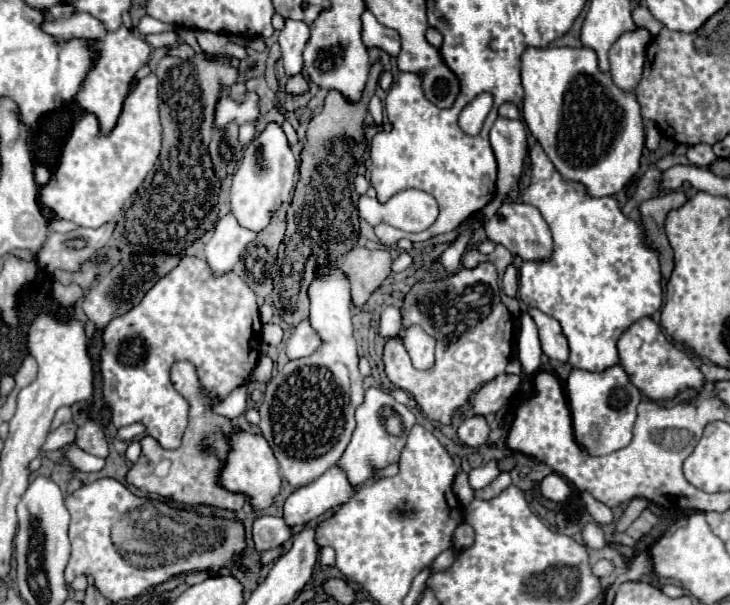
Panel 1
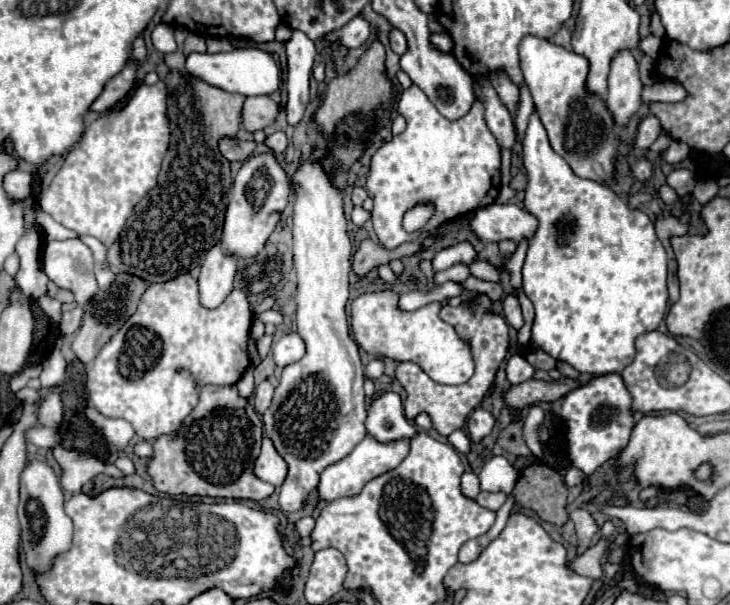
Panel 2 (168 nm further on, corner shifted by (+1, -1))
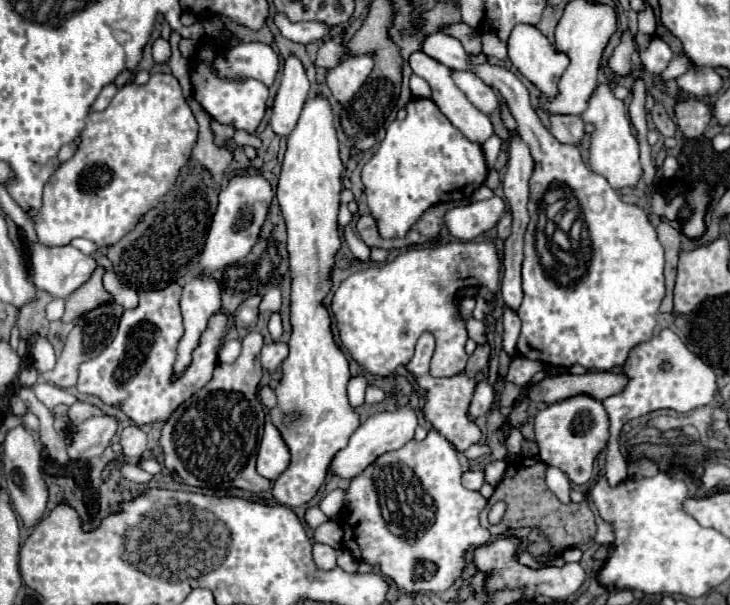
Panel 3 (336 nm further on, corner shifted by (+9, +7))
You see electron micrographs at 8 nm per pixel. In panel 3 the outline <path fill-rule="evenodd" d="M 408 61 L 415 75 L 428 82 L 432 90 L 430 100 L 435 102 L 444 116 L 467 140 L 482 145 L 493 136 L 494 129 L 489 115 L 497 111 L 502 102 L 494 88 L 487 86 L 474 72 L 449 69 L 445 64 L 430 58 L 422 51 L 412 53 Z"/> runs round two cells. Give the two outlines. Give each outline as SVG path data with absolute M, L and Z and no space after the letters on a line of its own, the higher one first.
M422 51L412 53L408 59L408 64L415 75L424 78L432 90L432 97L430 100L435 102L435 105L439 107L439 110L443 112L451 124L458 128L461 134L467 138L467 140L474 142L475 144L485 144L488 138L493 136L493 125L489 115L483 114L478 108L475 108L471 102L469 102L467 96L463 95L463 92L459 90L458 86L455 85L453 77L451 76L451 69L449 69L445 64L434 60L427 56L427 54Z
M451 69L451 76L463 95L467 96L469 102L480 112L490 115L499 109L502 100L498 92L487 86L474 72Z

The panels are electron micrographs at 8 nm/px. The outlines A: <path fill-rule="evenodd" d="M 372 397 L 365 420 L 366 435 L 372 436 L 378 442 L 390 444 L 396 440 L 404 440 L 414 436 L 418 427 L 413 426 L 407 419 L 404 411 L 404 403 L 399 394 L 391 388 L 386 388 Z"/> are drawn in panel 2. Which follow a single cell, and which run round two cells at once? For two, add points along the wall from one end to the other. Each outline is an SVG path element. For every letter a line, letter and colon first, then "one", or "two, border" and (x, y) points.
A: one

